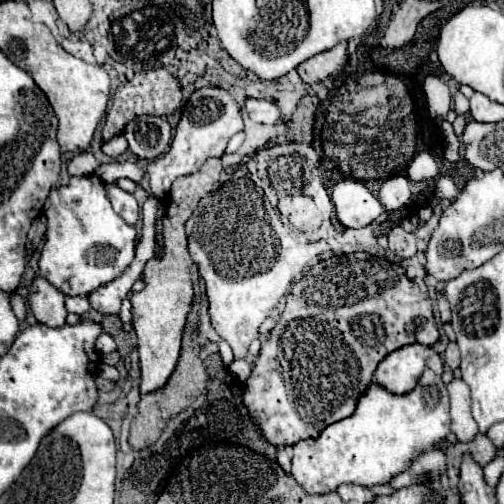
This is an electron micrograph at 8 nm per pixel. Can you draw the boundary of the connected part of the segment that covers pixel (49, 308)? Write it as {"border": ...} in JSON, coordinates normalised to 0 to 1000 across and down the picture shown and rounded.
{"border":[[[71,550],[56,573],[56,601],[67,629],[95,649],[123,649],[131,641],[135,617],[127,593],[131,589],[83,550]]]}

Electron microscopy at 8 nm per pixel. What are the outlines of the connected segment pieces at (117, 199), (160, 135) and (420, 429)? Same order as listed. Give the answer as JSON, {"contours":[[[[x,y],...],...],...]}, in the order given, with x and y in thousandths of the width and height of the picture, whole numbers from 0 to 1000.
{"contours":[[[[214,367],[210,379],[214,379],[214,395],[218,395],[226,419],[230,419],[254,446],[270,446],[270,442],[274,442],[278,411],[274,411],[266,387],[242,379],[242,375],[230,371],[230,367]]],[[[270,232],[246,252],[242,268],[254,276],[258,300],[278,315],[310,315],[337,288],[337,248],[329,232]]],[[[845,732],[829,764],[802,784],[782,784],[770,772],[762,772],[750,760],[734,760],[734,768],[718,780],[718,788],[706,800],[706,812],[694,827],[675,831],[667,839],[655,839],[639,851],[631,867],[615,871],[595,871],[583,879],[579,895],[579,946],[615,978],[647,978],[647,974],[667,974],[671,962],[679,958],[706,958],[706,962],[762,962],[770,958],[782,942],[806,935],[813,919],[833,907],[841,895],[861,891],[869,879],[885,871],[893,859],[893,819],[889,819],[889,776],[885,764],[877,760],[873,744],[861,736]]]]}

